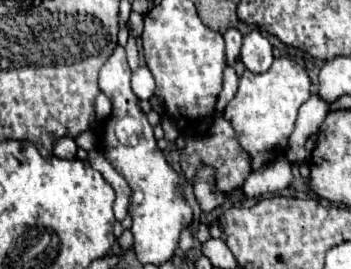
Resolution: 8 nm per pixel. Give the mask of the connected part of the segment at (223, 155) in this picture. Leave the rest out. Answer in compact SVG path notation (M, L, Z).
M216 112L214 124L210 128L210 134L206 138L186 138L186 148L180 154L180 164L186 176L186 182L194 182L198 168L202 166L212 166L216 170L216 178L214 178L214 186L220 194L230 194L234 190L240 190L244 180L250 176L252 166L250 166L250 156L246 154L246 150L242 150L242 146L236 140L236 132L234 128L224 116L222 112Z

